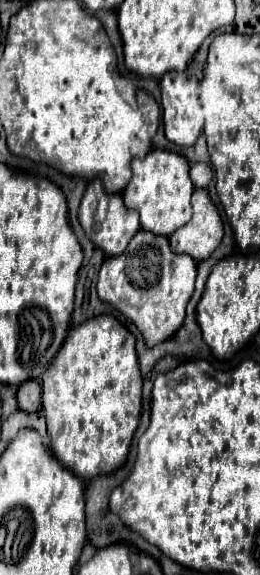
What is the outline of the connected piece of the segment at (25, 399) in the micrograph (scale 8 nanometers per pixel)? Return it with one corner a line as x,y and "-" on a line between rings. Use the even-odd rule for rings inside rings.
25,381
21,389
17,389
19,409
25,413
35,413
41,409
41,385
37,381

